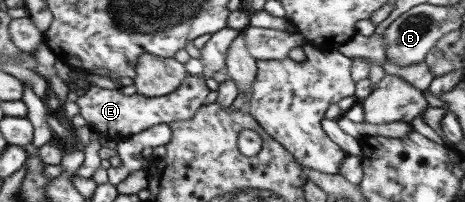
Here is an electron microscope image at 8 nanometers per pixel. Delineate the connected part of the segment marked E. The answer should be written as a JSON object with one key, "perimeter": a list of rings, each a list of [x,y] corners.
{"perimeter":[[[202,74],[188,75],[173,93],[161,97],[145,97],[144,95],[124,95],[120,89],[101,89],[88,86],[82,96],[78,96],[77,105],[87,125],[95,127],[101,138],[118,140],[141,133],[157,125],[171,124],[179,120],[191,119],[198,109],[206,103],[209,88]]]}

